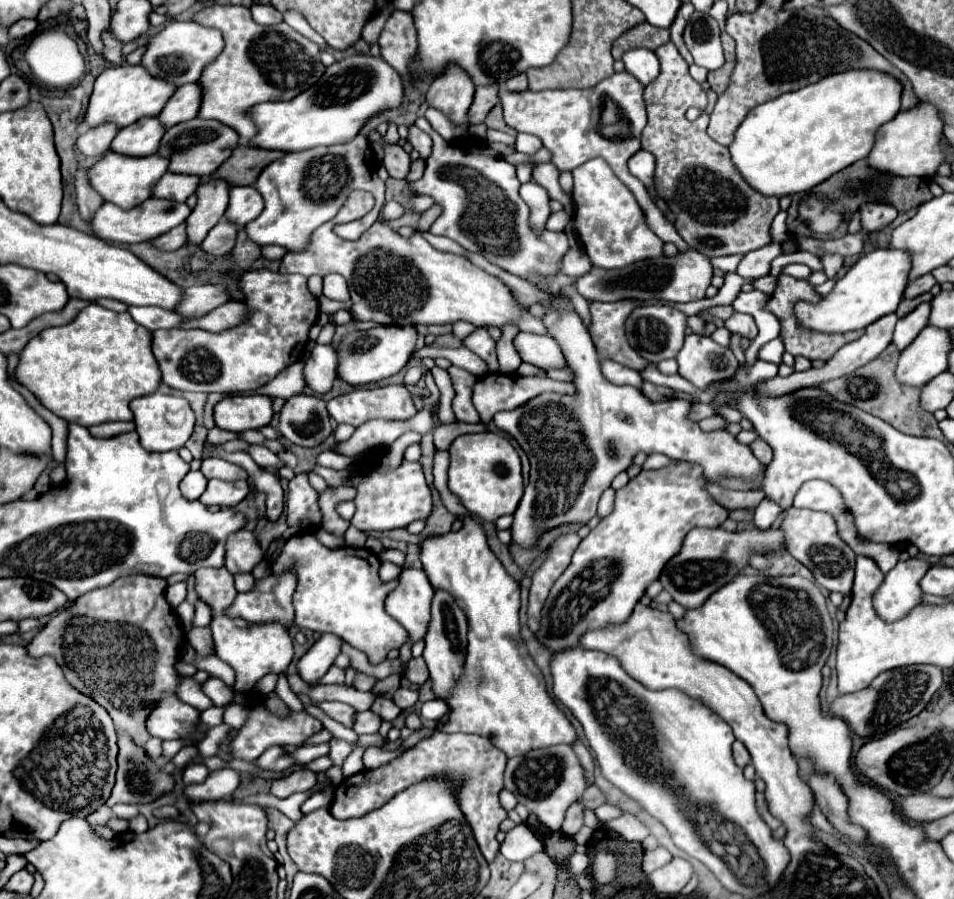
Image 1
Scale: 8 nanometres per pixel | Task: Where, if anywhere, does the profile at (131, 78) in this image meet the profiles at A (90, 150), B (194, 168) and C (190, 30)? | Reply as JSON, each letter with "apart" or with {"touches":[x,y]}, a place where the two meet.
{"A":{"touches":[101,124]},"B":"apart","C":{"touches":[156,76]}}

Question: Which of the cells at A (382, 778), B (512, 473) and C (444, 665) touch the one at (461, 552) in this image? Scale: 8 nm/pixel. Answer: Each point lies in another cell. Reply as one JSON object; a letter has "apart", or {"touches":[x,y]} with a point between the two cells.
{"A":{"touches":[493,744]},"B":{"touches":[477,518]},"C":{"touches":[466,633]}}

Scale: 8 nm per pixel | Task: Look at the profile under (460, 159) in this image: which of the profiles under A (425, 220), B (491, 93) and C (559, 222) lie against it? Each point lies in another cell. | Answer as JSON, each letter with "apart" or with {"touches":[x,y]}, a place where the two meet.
{"A":{"touches":[437,217]},"B":"apart","C":{"touches":[554,230]}}

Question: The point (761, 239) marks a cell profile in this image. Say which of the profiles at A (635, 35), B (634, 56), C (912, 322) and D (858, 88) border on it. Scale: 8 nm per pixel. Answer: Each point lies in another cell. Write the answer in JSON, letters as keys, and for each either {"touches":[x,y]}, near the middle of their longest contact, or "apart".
{"A":{"touches":[661,45]},"B":{"touches":[659,68]},"C":"apart","D":{"touches":[745,179]}}

